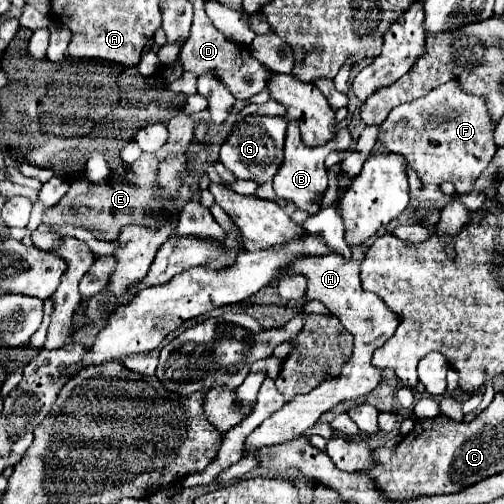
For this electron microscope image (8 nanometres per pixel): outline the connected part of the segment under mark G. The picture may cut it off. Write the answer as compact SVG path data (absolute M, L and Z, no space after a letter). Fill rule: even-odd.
M259 115L245 117L243 121L235 123L227 141L221 145L219 161L237 179L245 179L245 181L249 179L249 181L263 185L275 177L277 169L283 163L285 131L287 131L287 121L283 121L283 117L259 117Z

